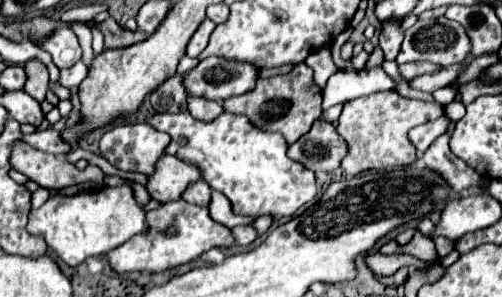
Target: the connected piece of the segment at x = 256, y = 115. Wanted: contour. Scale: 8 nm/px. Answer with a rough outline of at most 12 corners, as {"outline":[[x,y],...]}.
{"outline":[[302,63],[224,101],[288,145],[322,113],[322,91]]}

